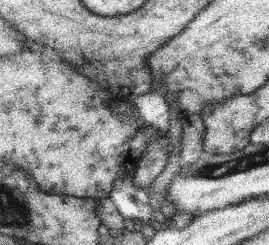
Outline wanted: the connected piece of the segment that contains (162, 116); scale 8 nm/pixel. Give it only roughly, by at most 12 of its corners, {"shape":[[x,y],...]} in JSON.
{"shape":[[161,80],[138,95],[137,116],[159,134],[169,129],[169,106]]}

